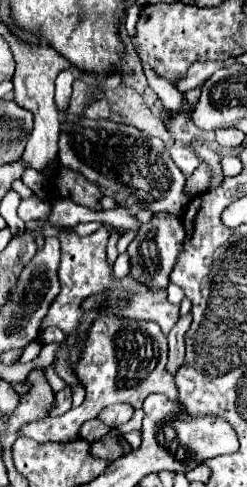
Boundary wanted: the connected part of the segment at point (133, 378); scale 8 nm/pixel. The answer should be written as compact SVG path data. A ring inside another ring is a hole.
M100 312L96 316L96 322L92 322L86 334L84 346L80 350L80 360L76 362L76 370L74 370L86 388L86 398L82 406L68 410L68 414L60 418L62 428L54 428L54 420L44 418L38 422L24 424L18 436L32 438L36 442L76 442L80 438L82 422L98 418L102 410L120 402L126 402L134 408L142 408L146 396L152 392L164 392L180 408L178 412L186 416L186 406L178 400L174 378L164 370L166 358L168 358L166 336L162 334L156 322L130 320L130 318L120 318L116 314ZM118 362L120 362L120 378L118 378Z

